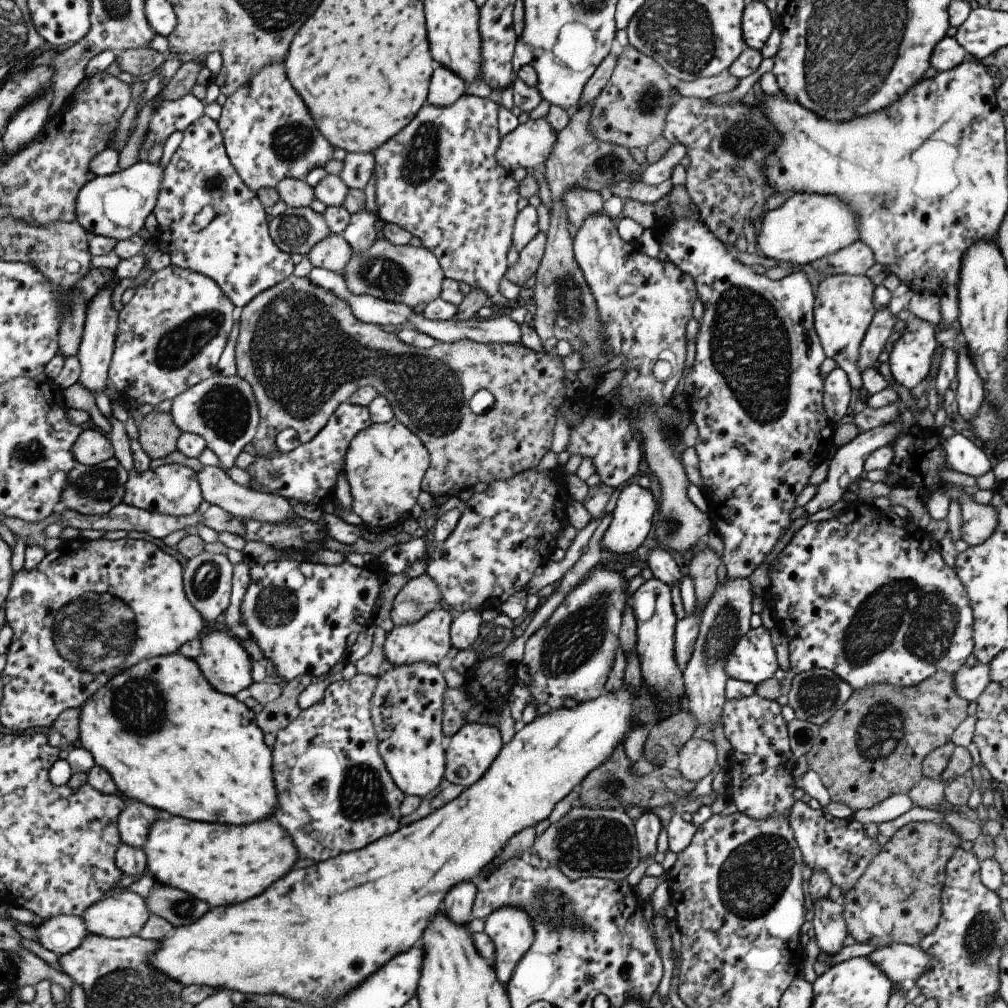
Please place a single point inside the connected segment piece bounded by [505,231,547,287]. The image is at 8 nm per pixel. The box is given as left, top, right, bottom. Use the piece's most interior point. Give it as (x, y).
(529, 260)

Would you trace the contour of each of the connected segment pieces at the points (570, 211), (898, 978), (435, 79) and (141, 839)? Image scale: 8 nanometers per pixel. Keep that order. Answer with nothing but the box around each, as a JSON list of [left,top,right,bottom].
[[561,187,604,227],[868,943,931,984],[427,66,466,107],[118,801,173,848]]

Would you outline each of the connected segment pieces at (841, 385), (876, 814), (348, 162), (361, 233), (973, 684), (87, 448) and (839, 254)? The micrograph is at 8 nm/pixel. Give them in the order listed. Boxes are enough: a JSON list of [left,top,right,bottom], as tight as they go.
[[823,366,851,424],[850,795,914,825],[338,153,375,189],[341,209,381,254],[953,663,990,702],[71,425,114,465],[810,239,875,279]]

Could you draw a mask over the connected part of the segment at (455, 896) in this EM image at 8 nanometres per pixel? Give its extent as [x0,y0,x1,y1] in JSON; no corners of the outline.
[444,880,477,923]

